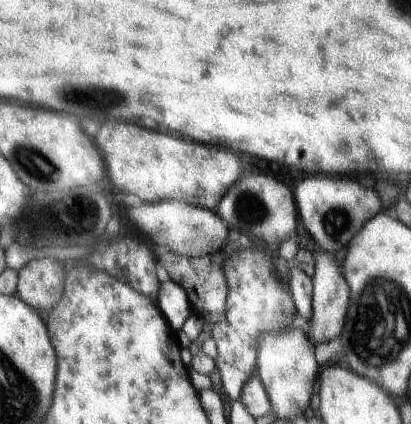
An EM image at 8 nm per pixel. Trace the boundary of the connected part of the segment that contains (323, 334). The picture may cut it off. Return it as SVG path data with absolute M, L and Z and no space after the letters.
M321 250L321 254L317 256L317 262L315 262L315 274L313 278L313 306L312 315L310 321L305 322L304 331L309 335L310 342L315 346L323 344L339 338L341 330L343 330L343 324L345 324L345 314L348 313L350 304L350 290L345 276L343 276L343 262L341 260L341 252L339 252L339 260L335 262L333 256L325 254L325 251Z

